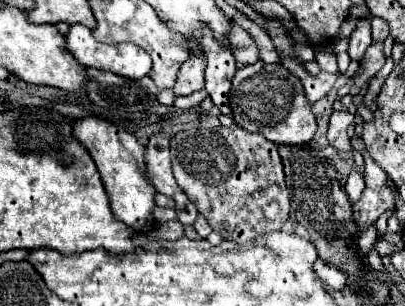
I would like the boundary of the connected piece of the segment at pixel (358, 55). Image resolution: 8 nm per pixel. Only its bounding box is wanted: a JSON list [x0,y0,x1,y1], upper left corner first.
[349,20,373,62]

